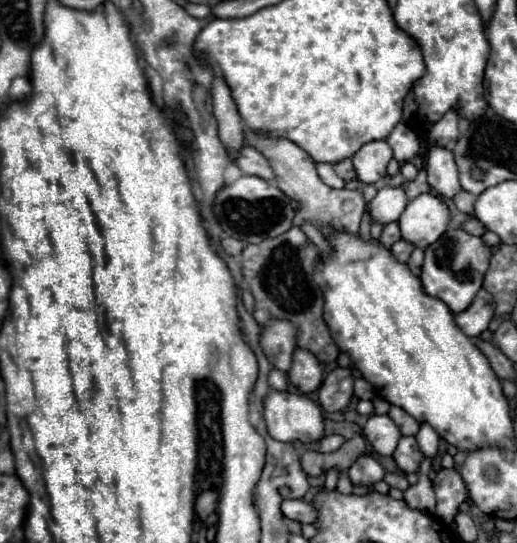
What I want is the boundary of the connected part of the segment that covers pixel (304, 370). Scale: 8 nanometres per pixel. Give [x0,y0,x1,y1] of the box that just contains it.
[287,349,323,395]

